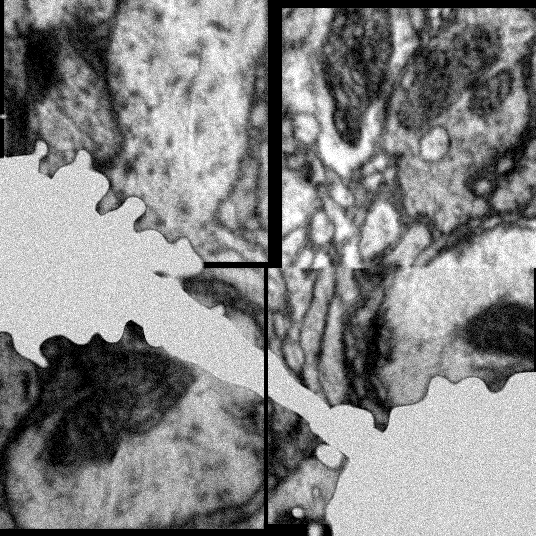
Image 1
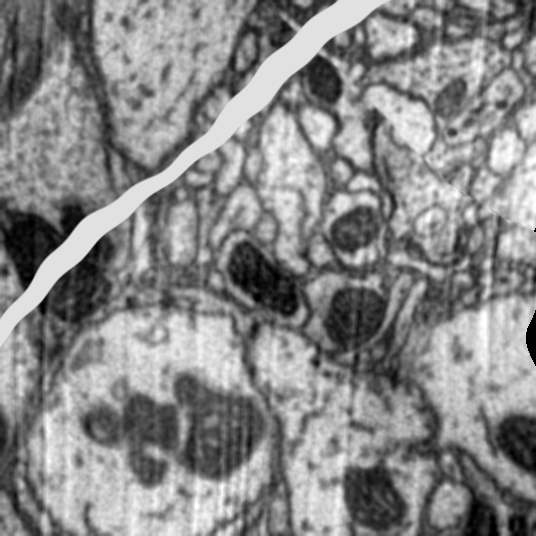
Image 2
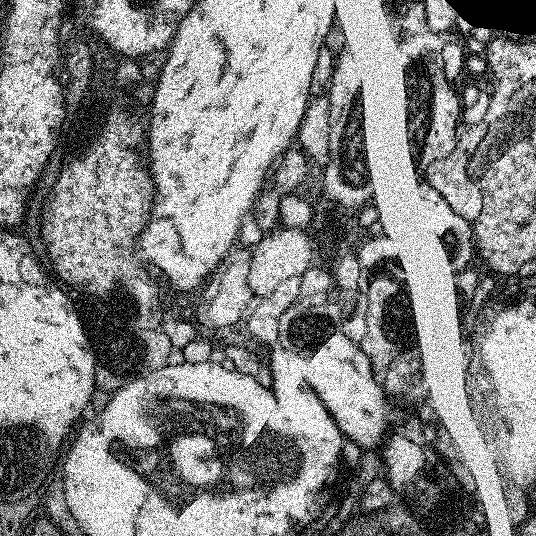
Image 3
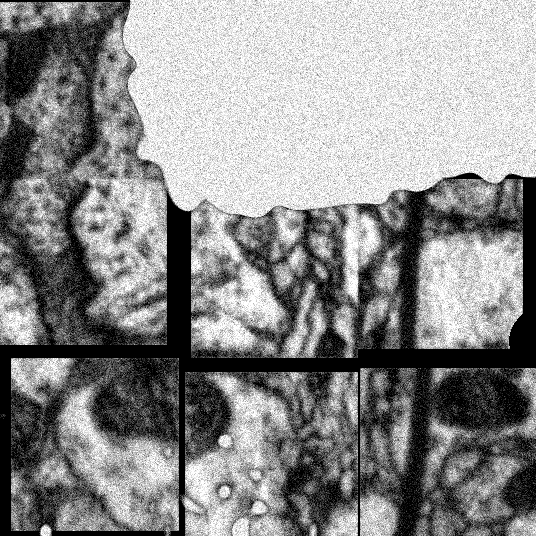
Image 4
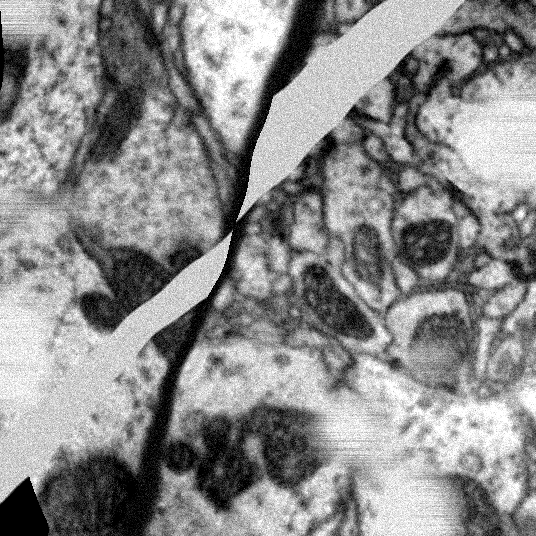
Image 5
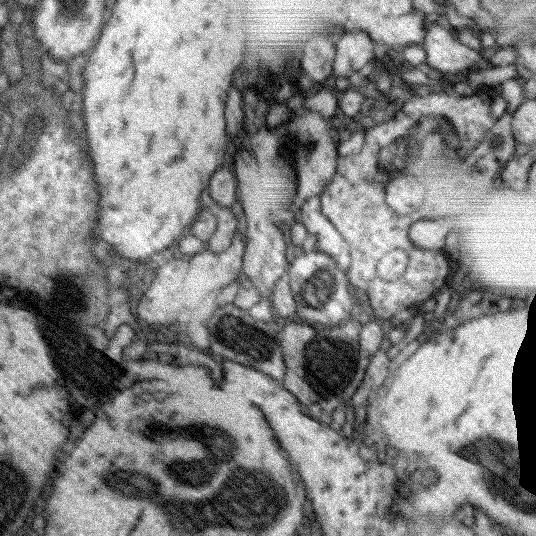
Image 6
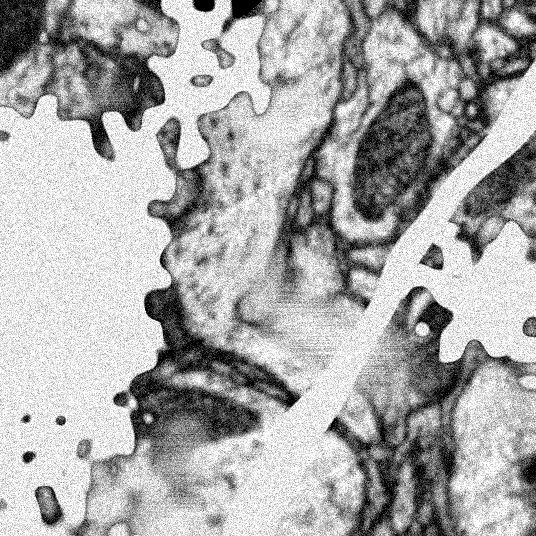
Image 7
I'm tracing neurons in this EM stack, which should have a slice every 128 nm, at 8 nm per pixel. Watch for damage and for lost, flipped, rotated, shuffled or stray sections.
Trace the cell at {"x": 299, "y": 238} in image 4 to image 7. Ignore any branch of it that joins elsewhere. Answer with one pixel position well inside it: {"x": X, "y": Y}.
{"x": 313, "y": 270}

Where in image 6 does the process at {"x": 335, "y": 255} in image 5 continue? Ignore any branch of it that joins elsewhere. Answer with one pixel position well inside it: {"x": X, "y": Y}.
{"x": 247, "y": 296}

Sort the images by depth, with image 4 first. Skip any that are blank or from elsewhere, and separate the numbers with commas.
4, 1, 7, 3, 6, 2, 5

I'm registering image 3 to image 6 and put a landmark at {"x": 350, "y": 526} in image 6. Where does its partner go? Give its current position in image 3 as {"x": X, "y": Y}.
{"x": 408, "y": 468}

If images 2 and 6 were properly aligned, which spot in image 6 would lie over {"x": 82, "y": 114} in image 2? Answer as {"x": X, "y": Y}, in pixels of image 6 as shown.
{"x": 79, "y": 190}

